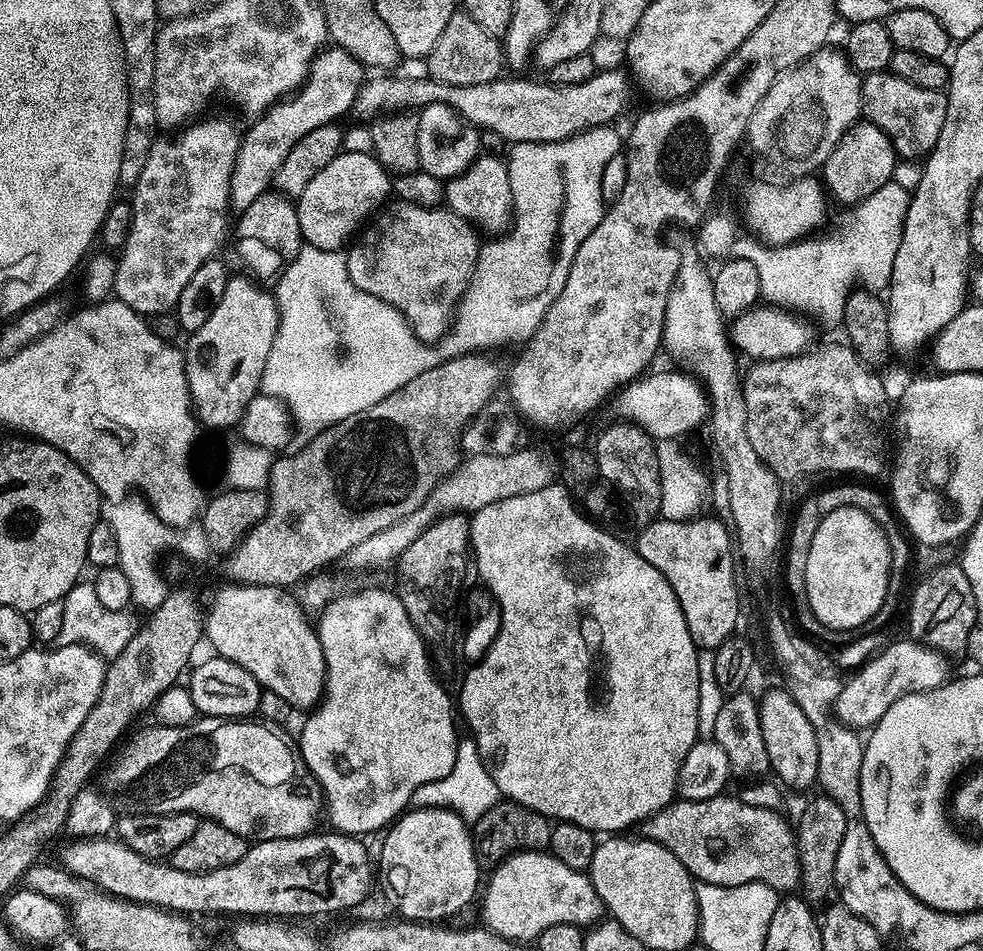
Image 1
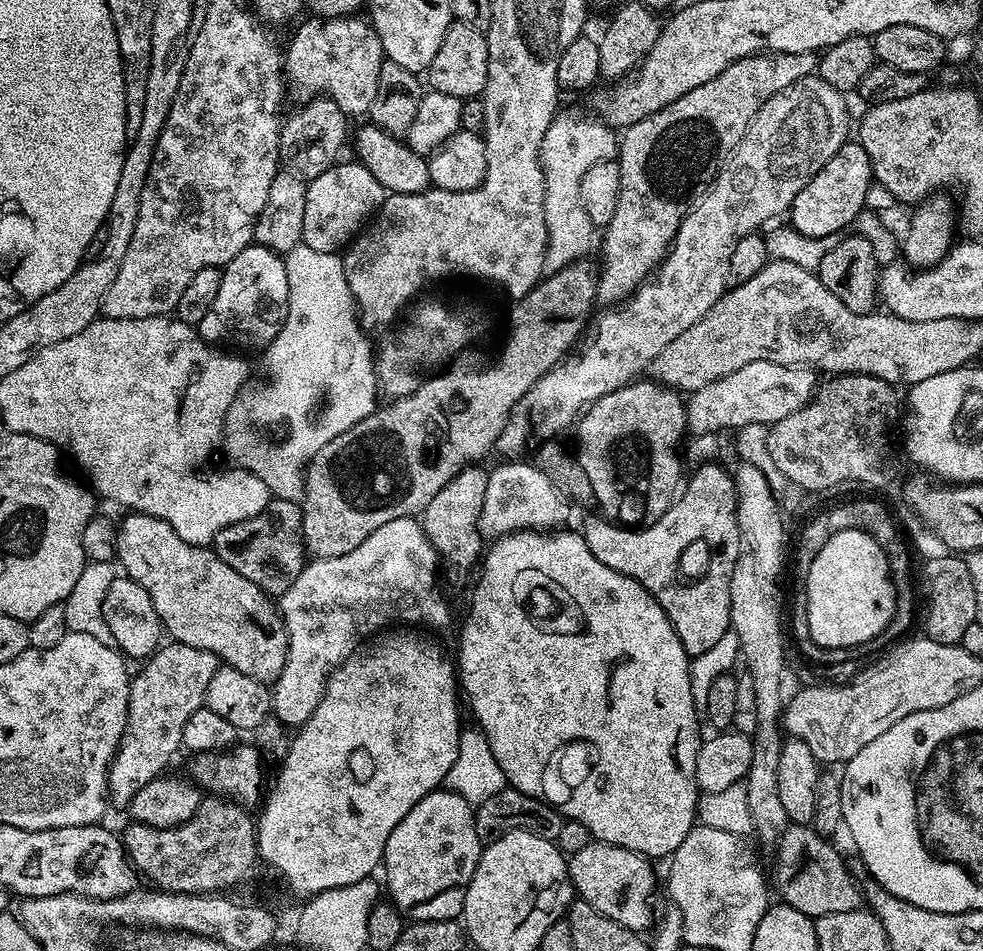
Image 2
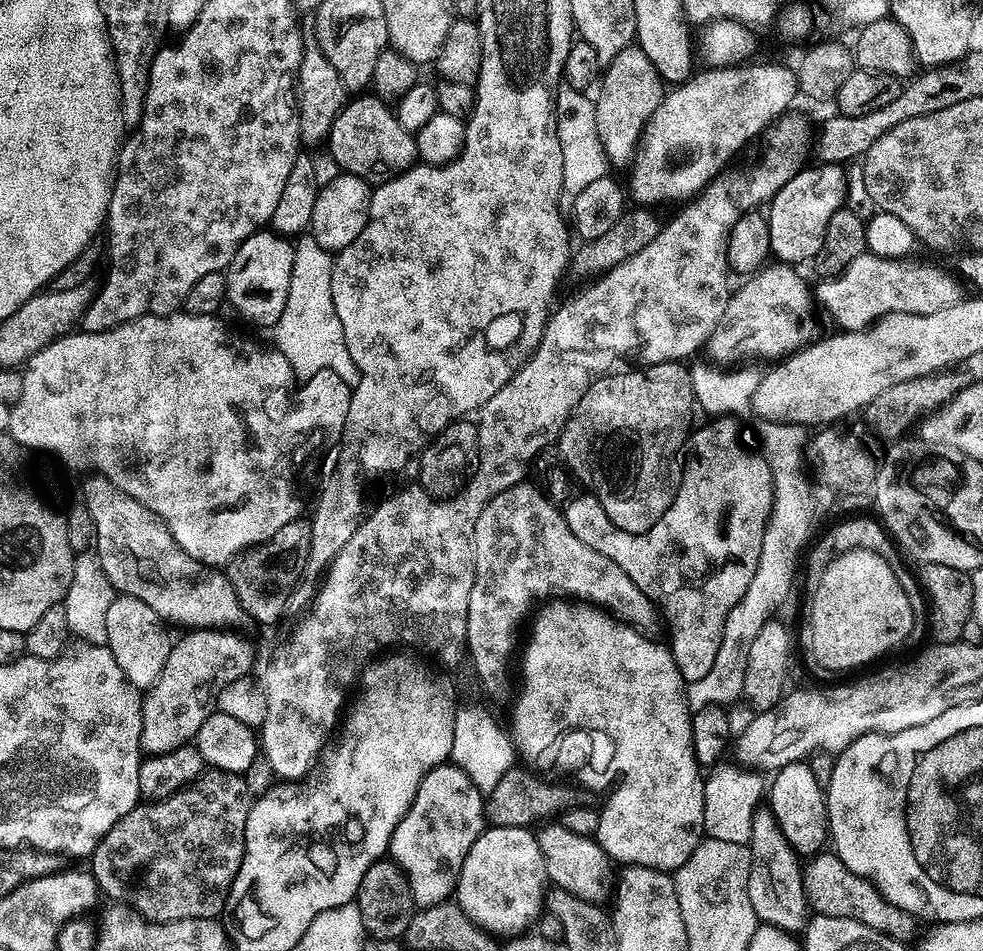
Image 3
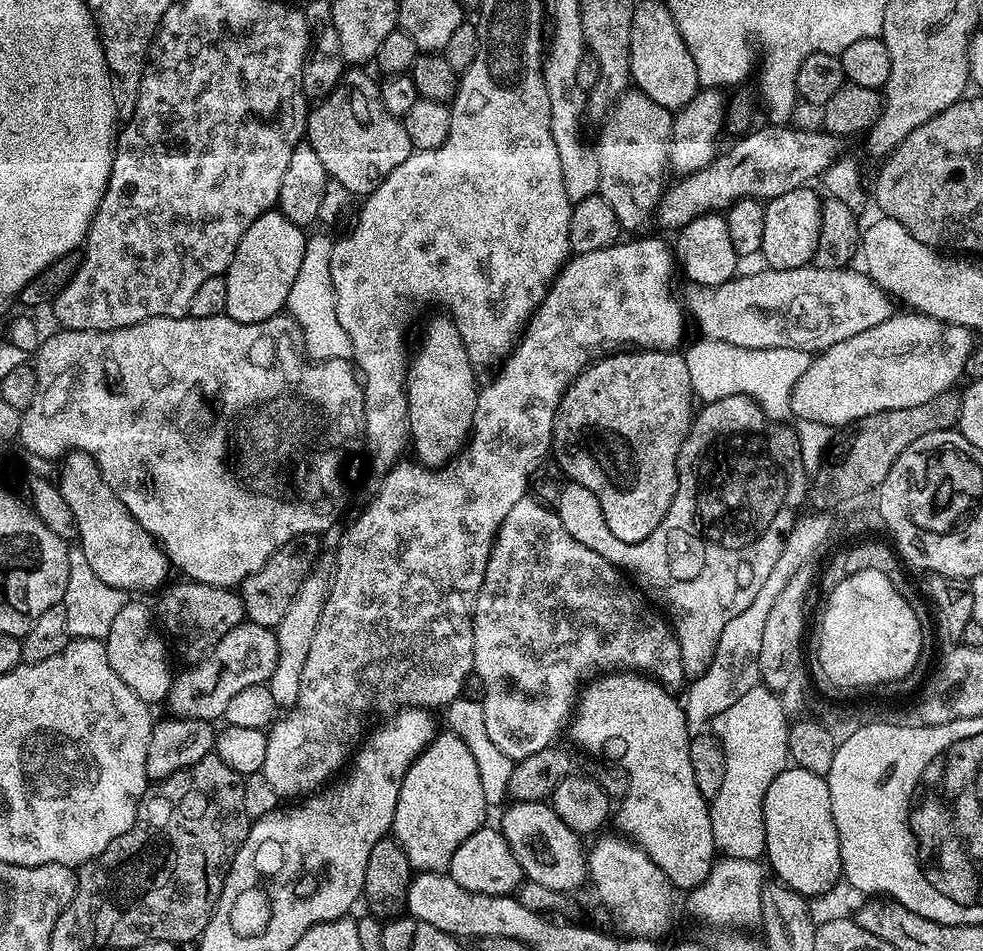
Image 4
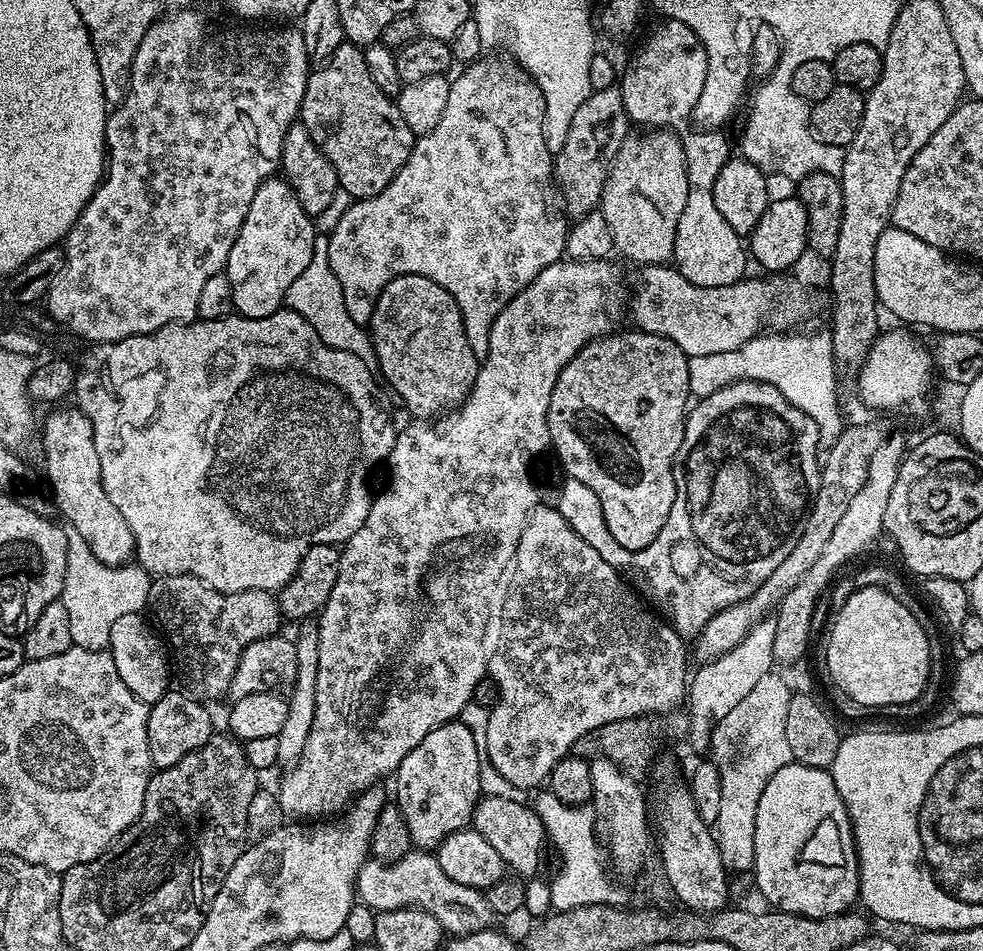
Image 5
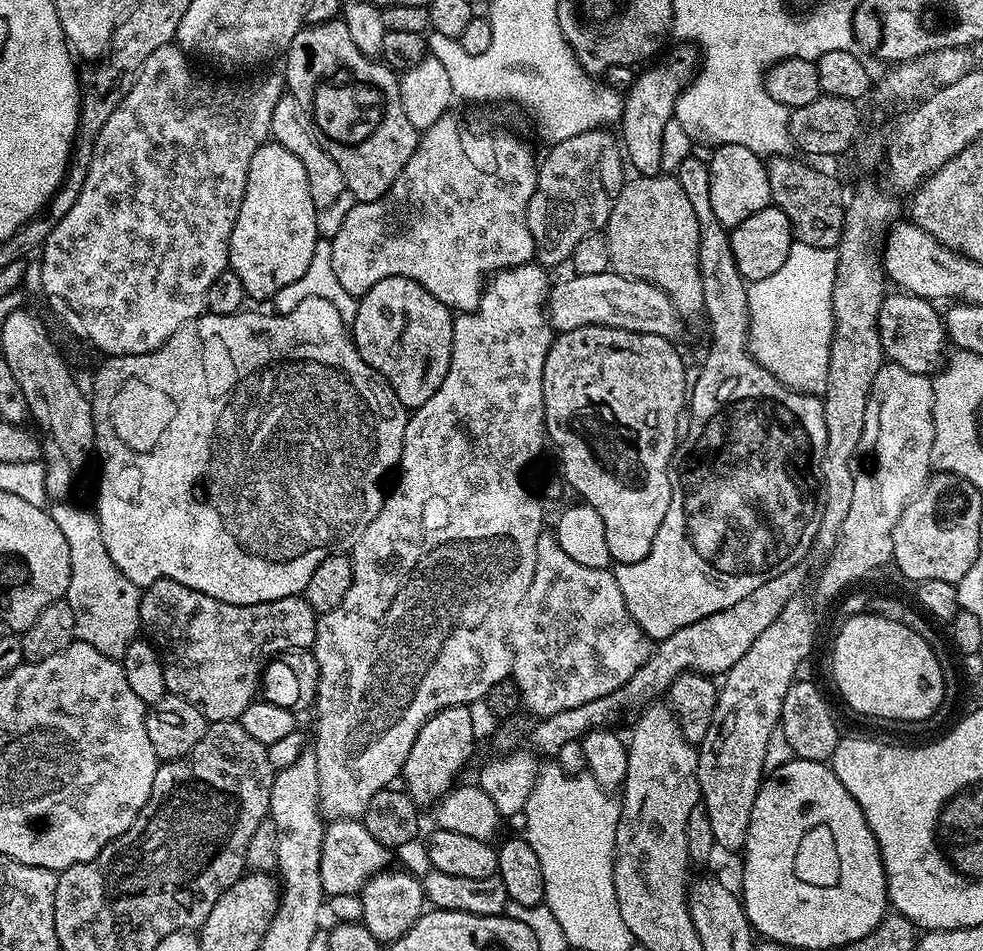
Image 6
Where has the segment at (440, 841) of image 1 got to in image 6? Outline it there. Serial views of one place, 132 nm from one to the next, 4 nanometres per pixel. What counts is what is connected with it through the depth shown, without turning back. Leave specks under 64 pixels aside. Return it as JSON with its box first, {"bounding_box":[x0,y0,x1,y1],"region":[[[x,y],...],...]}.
{"bounding_box":[402,704,478,805],"region":[[[467,704],[438,710],[425,722],[422,730],[418,730],[418,738],[414,738],[414,746],[410,746],[410,754],[406,754],[402,773],[403,787],[416,805],[435,805],[454,787],[458,780],[456,775],[467,766],[476,748],[476,740],[478,733],[474,730],[474,722],[470,722]]]}

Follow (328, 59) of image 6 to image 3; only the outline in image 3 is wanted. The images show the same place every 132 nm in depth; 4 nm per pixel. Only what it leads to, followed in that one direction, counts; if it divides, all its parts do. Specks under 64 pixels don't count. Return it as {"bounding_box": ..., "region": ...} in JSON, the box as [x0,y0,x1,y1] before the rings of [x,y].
{"bounding_box":[326,94,417,185],"region":[[[360,94],[349,99],[344,108],[334,118],[334,126],[330,130],[326,141],[327,151],[334,156],[338,166],[347,175],[361,176],[369,185],[383,184],[385,180],[391,180],[393,176],[400,176],[407,168],[417,163],[416,138],[413,133],[407,132],[398,122],[395,111],[385,101],[380,100],[375,94]]]}

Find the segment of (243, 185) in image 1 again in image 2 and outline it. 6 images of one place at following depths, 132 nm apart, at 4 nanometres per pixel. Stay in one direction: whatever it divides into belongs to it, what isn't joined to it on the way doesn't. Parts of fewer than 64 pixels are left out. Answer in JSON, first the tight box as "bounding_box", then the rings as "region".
{"bounding_box":[284,14,386,118],"region":[[[353,14],[301,19],[295,25],[296,33],[288,48],[286,44],[284,61],[286,80],[291,87],[293,84],[304,92],[312,92],[308,94],[323,94],[349,118],[363,117],[370,110],[370,102],[374,102],[374,93],[378,91],[378,74],[386,59],[378,34],[367,19],[360,18]]]}

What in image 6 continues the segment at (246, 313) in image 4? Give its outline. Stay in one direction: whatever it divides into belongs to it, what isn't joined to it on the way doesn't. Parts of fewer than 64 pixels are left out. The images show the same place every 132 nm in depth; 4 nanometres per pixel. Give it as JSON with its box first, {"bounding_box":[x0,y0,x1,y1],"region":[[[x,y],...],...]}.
{"bounding_box":[228,142,319,301],"region":[[[265,142],[258,150],[254,150],[254,158],[250,158],[250,170],[246,174],[242,206],[238,210],[228,243],[230,270],[238,274],[245,297],[271,301],[278,290],[282,290],[282,286],[290,286],[290,282],[298,282],[298,278],[306,274],[306,266],[310,266],[310,258],[314,258],[314,246],[319,237],[315,225],[316,211],[314,201],[310,199],[306,169],[302,167],[302,162],[298,162],[298,158],[294,158],[294,154],[290,154],[290,150],[286,150],[286,146]]]}

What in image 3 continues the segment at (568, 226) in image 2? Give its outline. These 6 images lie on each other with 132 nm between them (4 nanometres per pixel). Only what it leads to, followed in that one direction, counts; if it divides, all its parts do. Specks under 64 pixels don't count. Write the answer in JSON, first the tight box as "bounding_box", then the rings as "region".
{"bounding_box":[556,86,610,206],"region":[[[567,86],[557,88],[556,129],[558,142],[562,142],[564,192],[560,195],[560,202],[561,205],[568,206],[572,203],[572,197],[578,195],[586,186],[590,186],[594,178],[602,178],[610,172],[608,155],[602,146],[602,138],[598,138],[596,105],[593,97],[588,92],[579,92]]]}

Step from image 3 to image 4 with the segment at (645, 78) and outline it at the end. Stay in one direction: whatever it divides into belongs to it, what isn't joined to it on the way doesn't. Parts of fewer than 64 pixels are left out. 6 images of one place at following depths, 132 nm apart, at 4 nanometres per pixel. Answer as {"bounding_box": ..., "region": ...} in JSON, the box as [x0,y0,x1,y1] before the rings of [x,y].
{"bounding_box":[594,90,674,230],"region":[[[629,90],[627,92],[621,93],[619,97],[617,97],[615,104],[612,105],[611,112],[608,113],[606,119],[603,121],[602,127],[604,129],[600,132],[600,137],[597,138],[596,144],[594,143],[594,151],[596,153],[596,157],[598,158],[598,186],[600,187],[599,196],[602,198],[606,198],[606,202],[610,202],[610,206],[614,209],[614,218],[618,218],[618,222],[620,223],[621,229],[628,230],[628,228],[638,228],[640,227],[647,219],[650,220],[653,212],[655,211],[656,204],[660,201],[660,196],[663,194],[665,187],[666,187],[666,179],[664,180],[664,168],[666,172],[666,167],[668,164],[668,144],[672,141],[672,121],[674,119],[673,113],[668,111],[667,108],[663,108],[663,106],[659,105],[658,102],[652,101],[644,92],[639,90]]]}

